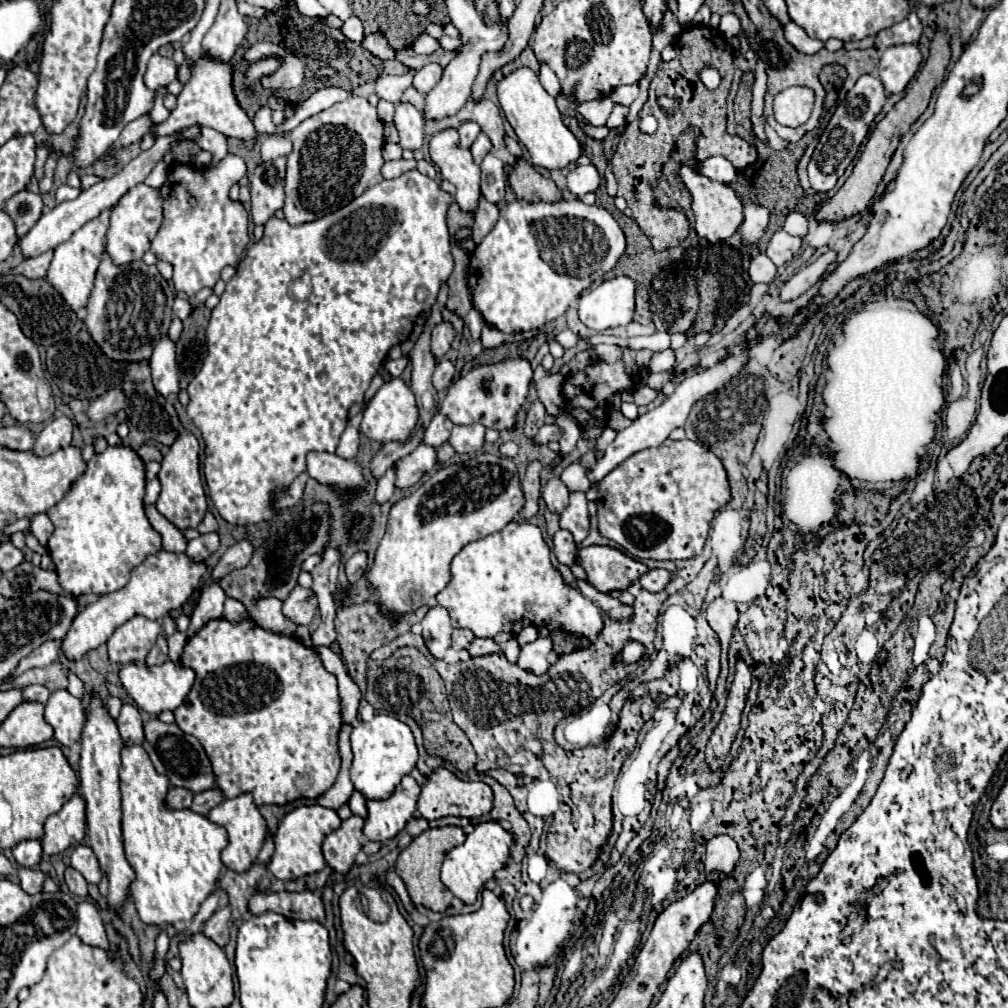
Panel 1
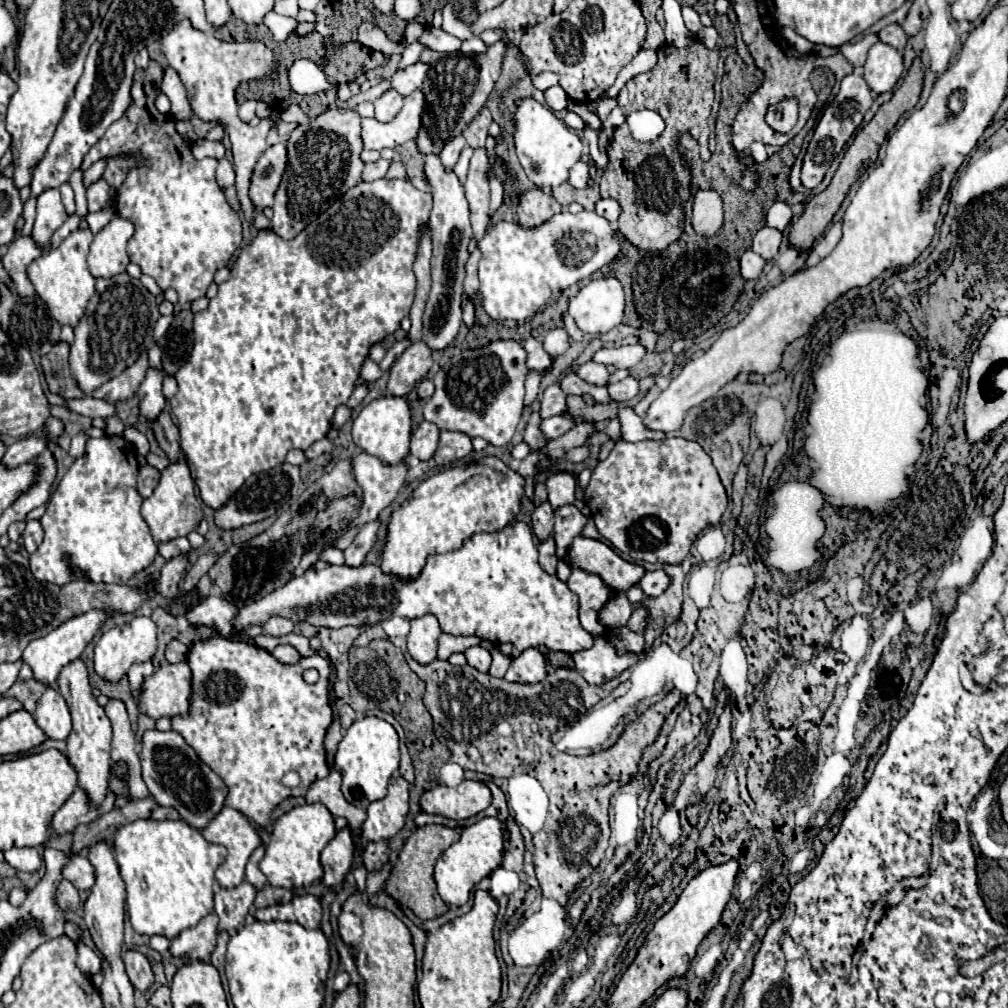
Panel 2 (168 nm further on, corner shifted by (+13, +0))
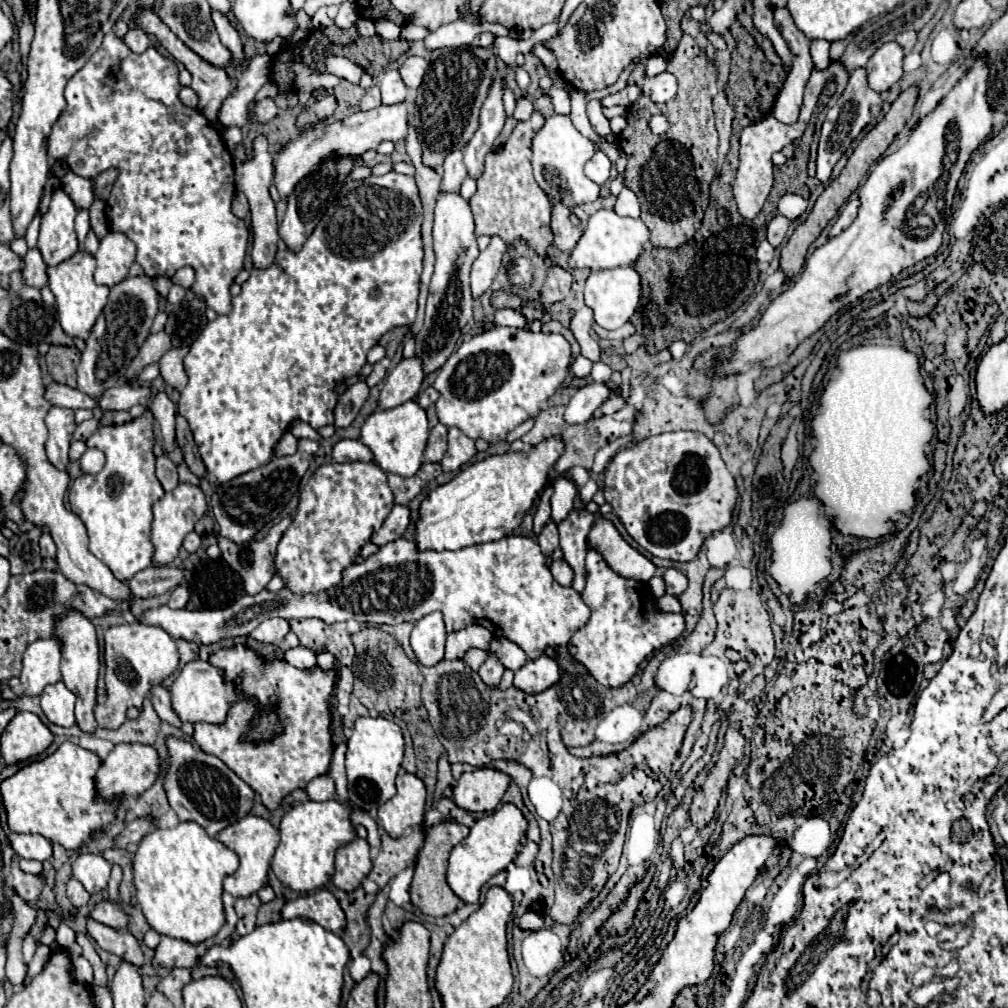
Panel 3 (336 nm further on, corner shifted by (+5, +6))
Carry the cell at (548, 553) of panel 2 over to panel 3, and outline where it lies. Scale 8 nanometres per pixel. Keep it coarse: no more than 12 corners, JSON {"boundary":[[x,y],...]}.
{"boundary":[[564,559],[552,561],[554,579],[560,585],[572,583],[572,569]]}

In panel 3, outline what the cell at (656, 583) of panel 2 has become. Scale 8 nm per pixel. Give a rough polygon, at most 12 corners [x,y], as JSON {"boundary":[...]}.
{"boundary":[[678,569],[664,571],[668,595],[680,595],[688,579]]}

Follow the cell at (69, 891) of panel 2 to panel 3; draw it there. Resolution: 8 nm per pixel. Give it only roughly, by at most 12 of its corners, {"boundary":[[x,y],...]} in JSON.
{"boundary":[[78,879],[68,881],[68,899],[76,905],[88,905],[90,893]]}

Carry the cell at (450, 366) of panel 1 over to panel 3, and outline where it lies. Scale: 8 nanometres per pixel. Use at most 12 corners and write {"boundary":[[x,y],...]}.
{"boundary":[[434,387],[422,389],[418,403],[426,409],[438,399]]}

